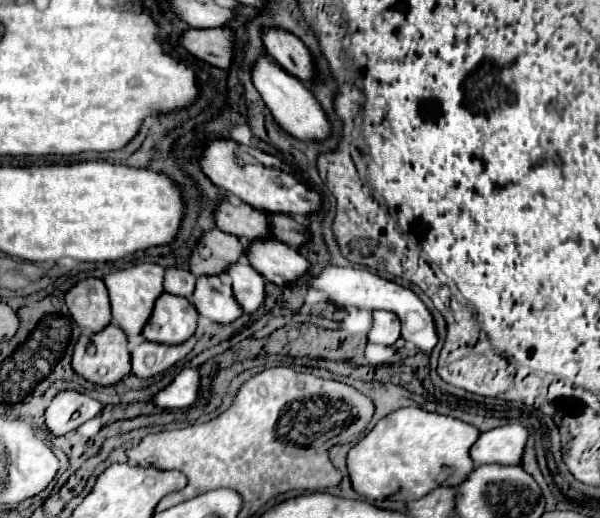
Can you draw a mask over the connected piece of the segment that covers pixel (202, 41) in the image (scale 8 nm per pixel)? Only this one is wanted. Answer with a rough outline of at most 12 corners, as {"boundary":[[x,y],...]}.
{"boundary":[[188,29],[180,45],[196,59],[226,69],[232,35]]}

